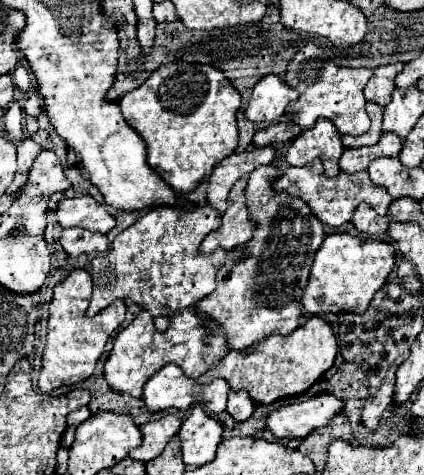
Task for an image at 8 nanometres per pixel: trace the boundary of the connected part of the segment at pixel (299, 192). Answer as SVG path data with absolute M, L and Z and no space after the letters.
M313 165L289 167L289 169L275 181L273 189L275 189L277 193L285 191L285 193L289 193L291 197L299 197L301 201L305 201L305 203L311 207L313 215L315 215L321 223L325 223L325 225L329 225L329 227L339 227L339 225L343 225L343 223L347 223L347 221L353 217L355 209L357 209L361 203L371 205L379 215L385 215L385 213L387 213L387 209L389 209L389 205L391 205L393 199L389 199L389 193L387 193L387 191L381 191L381 187L373 187L373 183L369 183L367 171L353 173L353 175L349 175L349 173L339 173L337 177L327 179L327 175L323 175L323 173L321 173L321 175L313 173L311 167L313 167Z

